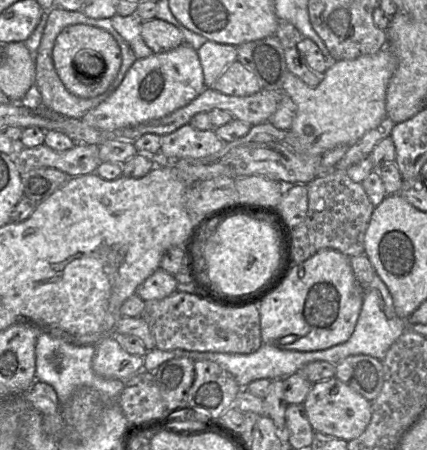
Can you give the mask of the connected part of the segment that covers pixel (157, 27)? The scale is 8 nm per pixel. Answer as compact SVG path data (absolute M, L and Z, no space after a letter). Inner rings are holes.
M158 18L142 22L141 36L154 53L165 53L186 43L177 27Z

